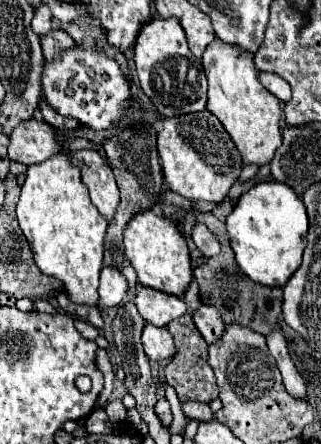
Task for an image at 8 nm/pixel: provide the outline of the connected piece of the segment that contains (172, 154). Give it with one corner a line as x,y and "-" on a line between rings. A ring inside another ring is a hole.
208,111
188,113
180,117
162,119
162,131
158,133
160,165
170,189
190,201
220,203
230,187
242,173
242,155
234,147
222,123

